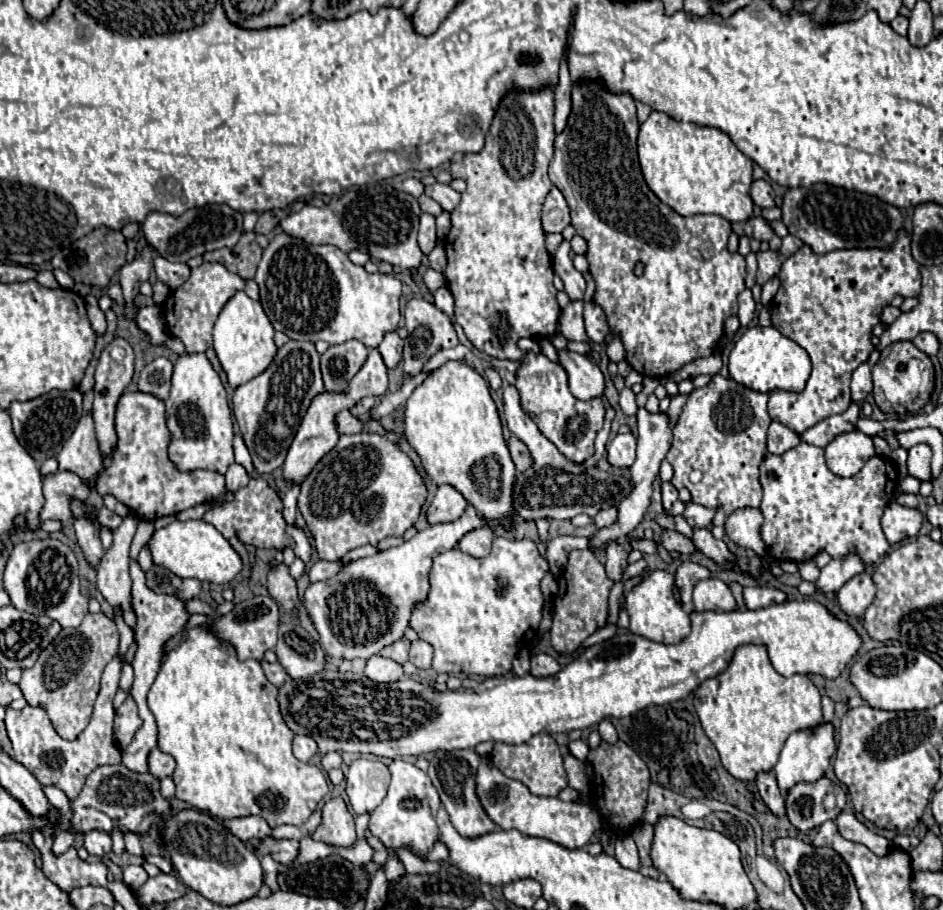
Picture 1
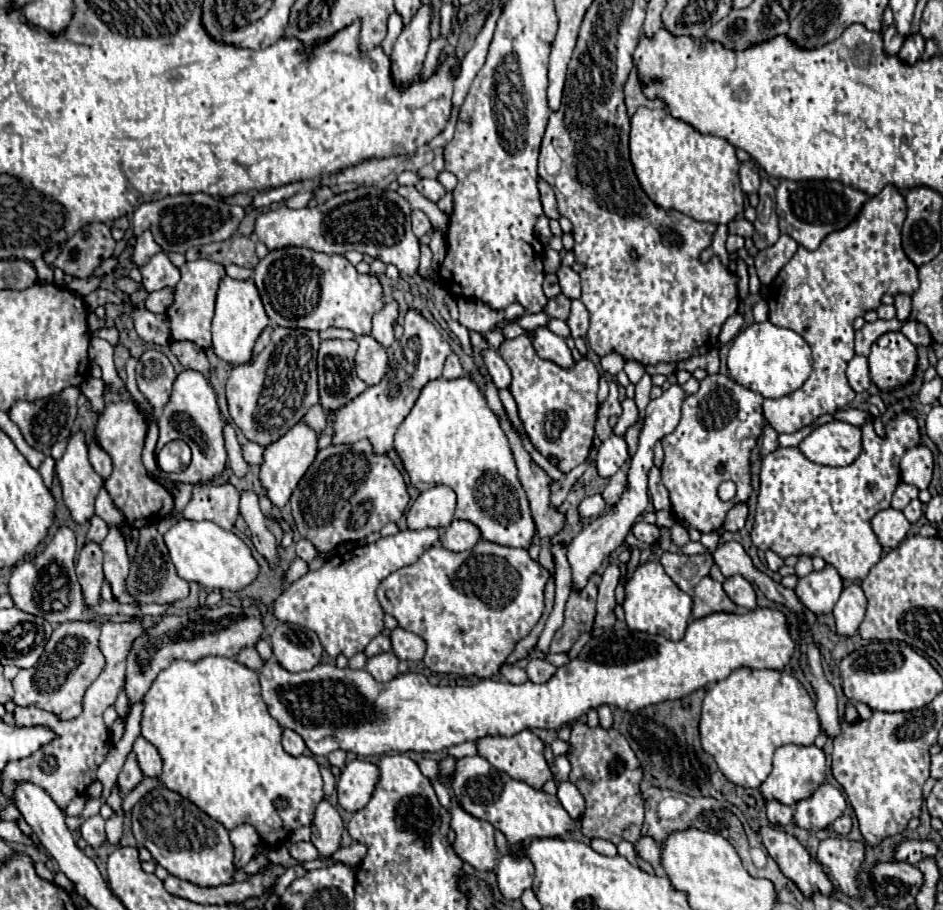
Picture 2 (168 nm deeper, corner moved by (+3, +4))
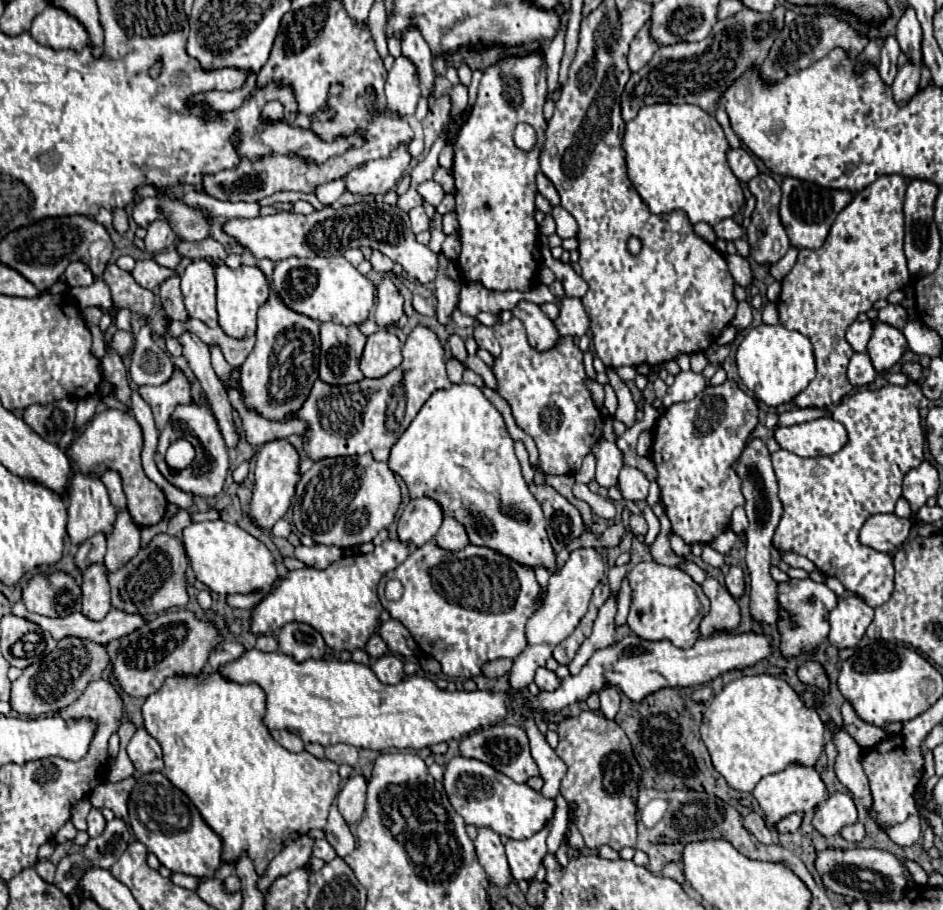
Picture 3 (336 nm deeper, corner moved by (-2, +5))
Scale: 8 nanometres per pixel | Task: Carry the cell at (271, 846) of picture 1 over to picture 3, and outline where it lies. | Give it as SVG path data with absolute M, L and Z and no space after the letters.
M316 839L316 843L314 843L314 857L322 859L322 861L332 861L336 857L336 851L326 839Z

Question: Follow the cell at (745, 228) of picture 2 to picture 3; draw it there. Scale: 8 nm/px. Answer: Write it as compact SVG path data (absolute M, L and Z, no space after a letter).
M722 219L712 229L714 229L714 233L716 233L718 239L726 239L726 241L734 241L734 239L746 235L744 227L740 227L734 219Z

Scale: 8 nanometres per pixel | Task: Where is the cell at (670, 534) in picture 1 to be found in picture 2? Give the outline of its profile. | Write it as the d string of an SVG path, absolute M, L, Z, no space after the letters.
M635 522L633 524L633 534L637 540L641 542L647 542L647 544L653 544L661 538L661 530L653 524L645 524L645 522Z

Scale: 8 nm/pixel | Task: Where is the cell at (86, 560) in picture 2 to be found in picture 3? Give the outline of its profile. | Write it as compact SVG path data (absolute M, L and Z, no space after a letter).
M90 565L82 579L82 615L90 617L92 621L102 621L112 609L106 567Z

